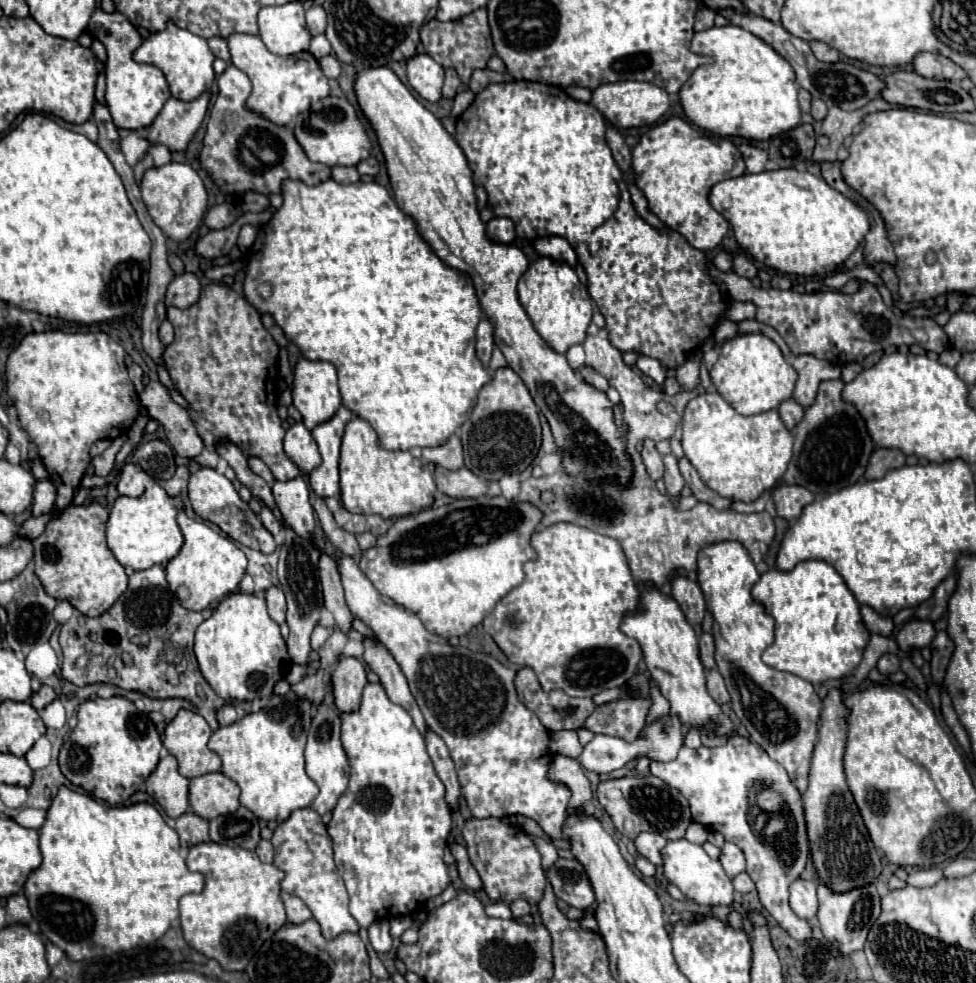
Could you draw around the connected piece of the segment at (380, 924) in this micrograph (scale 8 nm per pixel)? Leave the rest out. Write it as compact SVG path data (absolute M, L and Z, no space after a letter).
M379 918L379 920L375 920L369 926L369 940L371 940L371 946L375 948L377 954L383 954L383 952L389 952L391 950L389 922L385 918Z

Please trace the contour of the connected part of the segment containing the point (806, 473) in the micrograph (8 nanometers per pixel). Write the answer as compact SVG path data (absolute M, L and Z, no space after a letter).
M827 380L819 386L815 402L805 410L803 420L795 428L793 458L783 476L785 482L805 486L815 494L833 494L863 478L875 444L859 410L843 400L843 386L843 380Z

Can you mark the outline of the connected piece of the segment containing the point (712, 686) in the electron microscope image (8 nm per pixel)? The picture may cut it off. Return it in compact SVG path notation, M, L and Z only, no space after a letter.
M711 668L707 672L707 690L709 690L709 694L713 696L713 700L717 704L727 704L729 702L729 692L727 692L723 676L719 674L717 668Z

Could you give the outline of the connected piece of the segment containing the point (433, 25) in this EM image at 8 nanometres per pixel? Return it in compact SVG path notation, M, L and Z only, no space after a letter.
M479 8L459 20L453 22L439 22L439 20L429 20L423 30L421 30L421 42L425 46L425 52L439 62L441 66L453 68L461 82L467 86L471 80L471 74L475 70L483 70L487 68L487 62L491 56L495 56L495 46L493 46L493 38L491 38L491 30L489 30L489 22L487 22L487 10Z

